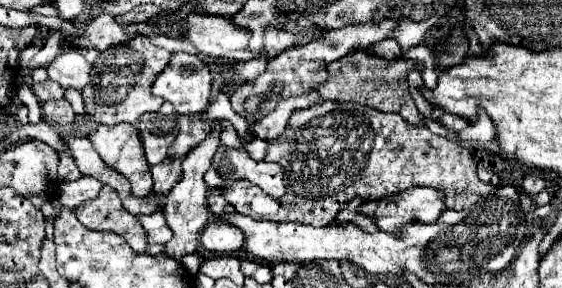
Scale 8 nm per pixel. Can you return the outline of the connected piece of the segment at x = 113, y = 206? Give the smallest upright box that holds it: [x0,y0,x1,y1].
[75,185,147,253]

